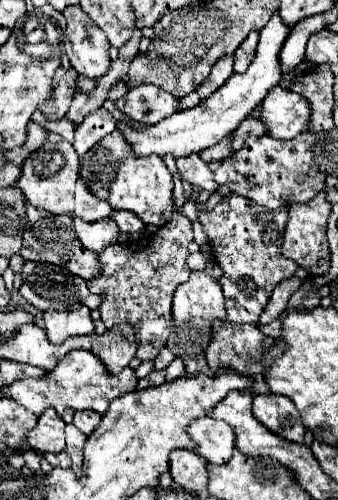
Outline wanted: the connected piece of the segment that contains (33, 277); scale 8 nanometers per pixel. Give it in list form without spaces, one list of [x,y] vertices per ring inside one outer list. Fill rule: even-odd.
[[[26,261],[24,263],[24,277],[26,277],[26,289],[20,289],[20,295],[30,301],[34,307],[38,307],[40,311],[46,309],[60,309],[60,311],[72,311],[78,307],[88,307],[88,309],[98,309],[102,299],[94,293],[88,291],[88,285],[84,279],[72,275],[70,271],[64,271],[64,267],[56,267],[56,265],[46,265],[46,263],[32,263]]]

